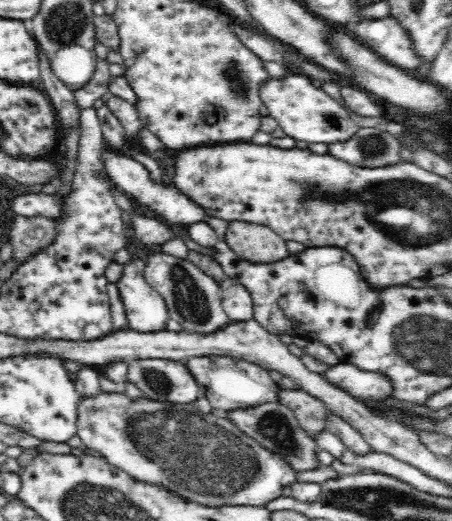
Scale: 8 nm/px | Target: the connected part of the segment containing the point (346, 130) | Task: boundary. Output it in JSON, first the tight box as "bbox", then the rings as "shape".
{"bbox":[257,69,358,143],"shape":[[[287,69],[286,74],[282,74],[280,78],[267,75],[257,84],[257,93],[261,104],[266,106],[268,114],[292,139],[304,140],[308,143],[336,142],[346,140],[358,128],[346,109],[330,97],[322,87],[314,86],[312,79],[304,73]]]}

